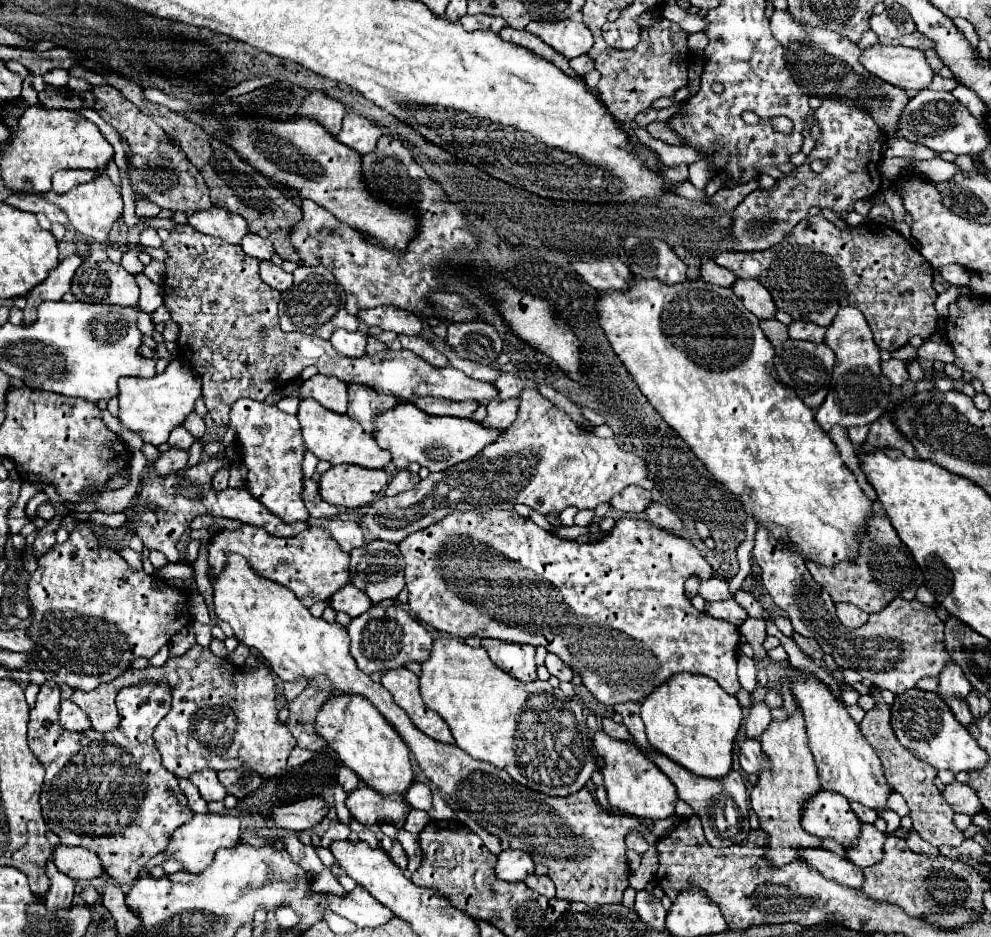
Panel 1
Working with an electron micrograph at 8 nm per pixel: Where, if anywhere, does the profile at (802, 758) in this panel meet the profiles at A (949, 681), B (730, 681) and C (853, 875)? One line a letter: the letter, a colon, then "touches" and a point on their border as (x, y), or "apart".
A: apart
B: apart
C: touches (808, 850)

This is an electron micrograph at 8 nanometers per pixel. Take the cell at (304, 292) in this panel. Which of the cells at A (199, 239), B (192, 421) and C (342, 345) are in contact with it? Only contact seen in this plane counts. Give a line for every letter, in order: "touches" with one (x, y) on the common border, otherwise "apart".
A: touches (294, 331)
B: apart
C: touches (342, 328)

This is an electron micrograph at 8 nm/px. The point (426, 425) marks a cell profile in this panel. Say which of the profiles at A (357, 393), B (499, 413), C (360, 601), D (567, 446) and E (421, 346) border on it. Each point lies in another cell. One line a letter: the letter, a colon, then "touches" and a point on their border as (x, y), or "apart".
A: touches (381, 414)
B: touches (493, 425)
C: apart
D: touches (472, 457)
E: apart

